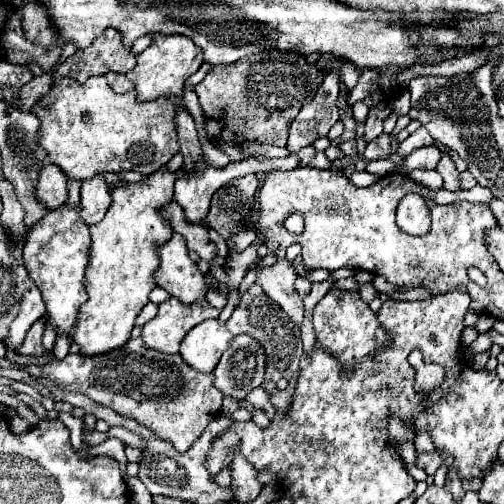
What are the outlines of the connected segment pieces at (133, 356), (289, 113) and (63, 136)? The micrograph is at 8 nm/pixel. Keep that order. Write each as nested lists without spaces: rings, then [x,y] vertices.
[[[129,339],[123,347],[103,355],[67,355],[43,365],[43,375],[35,379],[43,389],[65,389],[83,393],[95,403],[131,417],[149,427],[157,437],[185,453],[201,431],[221,411],[223,393],[213,387],[213,373],[193,371],[177,355],[165,355],[143,345],[143,339]]]
[[[281,51],[255,53],[231,65],[215,65],[195,87],[207,123],[207,139],[219,145],[237,145],[239,151],[245,151],[245,159],[257,157],[249,151],[253,141],[285,147],[293,119],[303,105],[313,101],[323,77],[325,71],[317,71],[317,65],[307,63],[303,55]]]
[[[93,77],[93,79],[85,81],[83,85],[77,83],[75,79],[57,79],[51,85],[51,91],[31,111],[41,119],[39,143],[41,143],[41,147],[47,149],[47,157],[45,157],[43,165],[55,163],[65,171],[65,175],[69,179],[85,181],[103,171],[113,171],[113,173],[137,171],[137,173],[149,175],[157,169],[161,169],[179,151],[177,127],[175,127],[177,107],[179,107],[179,99],[175,95],[159,97],[149,103],[137,103],[133,91],[117,95],[107,85],[105,77]]]

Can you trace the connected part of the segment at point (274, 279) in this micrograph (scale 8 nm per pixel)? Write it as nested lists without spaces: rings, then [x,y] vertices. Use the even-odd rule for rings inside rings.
[[[281,259],[275,261],[273,265],[255,265],[255,269],[259,271],[257,275],[257,285],[263,287],[265,295],[271,297],[297,325],[301,325],[303,321],[303,301],[295,291],[295,267],[293,261],[289,259]]]

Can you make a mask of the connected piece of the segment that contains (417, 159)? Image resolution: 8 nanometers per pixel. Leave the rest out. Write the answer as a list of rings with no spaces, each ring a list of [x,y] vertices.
[[[431,145],[431,147],[421,147],[417,149],[415,153],[411,153],[407,159],[405,159],[405,165],[407,165],[407,171],[413,171],[416,169],[435,169],[439,159],[441,159],[441,151]]]

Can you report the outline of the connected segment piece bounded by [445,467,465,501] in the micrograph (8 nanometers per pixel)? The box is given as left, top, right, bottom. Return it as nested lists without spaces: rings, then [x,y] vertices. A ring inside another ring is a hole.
[[[455,467],[449,469],[449,477],[447,477],[447,483],[445,483],[445,489],[447,489],[447,491],[453,495],[453,499],[457,499],[457,501],[461,501],[463,495],[465,495],[465,491],[463,491],[463,487],[461,487],[461,479],[459,479]]]

